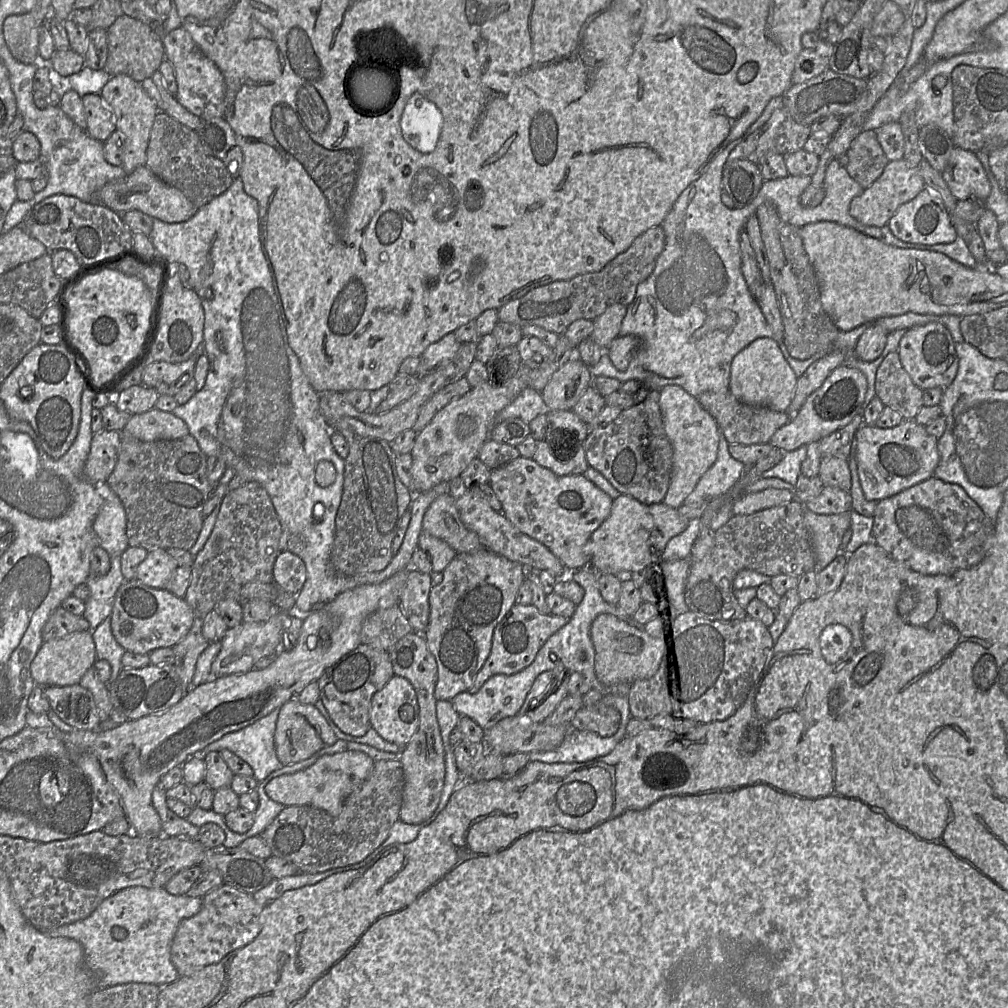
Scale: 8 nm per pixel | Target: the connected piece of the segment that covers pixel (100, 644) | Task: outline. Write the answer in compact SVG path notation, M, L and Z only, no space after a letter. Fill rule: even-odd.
M111 617L106 618L93 630L92 636L96 646L96 657L101 660L107 660L110 663L111 675L109 681L114 681L124 669L121 660L126 650L113 635Z

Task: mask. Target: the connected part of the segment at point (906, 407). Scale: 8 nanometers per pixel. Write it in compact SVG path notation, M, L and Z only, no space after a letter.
M898 351L889 353L879 366L875 382L876 394L884 405L898 410L904 419L914 419L924 406L923 390L911 379L903 367Z

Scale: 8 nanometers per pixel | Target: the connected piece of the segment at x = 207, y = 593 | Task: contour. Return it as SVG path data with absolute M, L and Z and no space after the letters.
M256 481L244 483L224 496L211 535L204 547L195 556L192 566L191 583L184 596L194 614L193 625L187 635L178 644L173 646L173 665L185 691L191 689L197 660L210 644L203 635L203 625L206 616L216 608L220 601L227 598L239 600L243 604L241 588L248 582L259 581L273 584L273 566L277 556L283 551L279 546L281 536L282 526L279 517L270 496L260 483Z

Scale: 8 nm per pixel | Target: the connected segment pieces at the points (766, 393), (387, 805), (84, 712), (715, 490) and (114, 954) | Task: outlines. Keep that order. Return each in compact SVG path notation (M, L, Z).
M758 338L734 357L729 390L745 404L787 412L798 378L781 352L778 342L774 338Z
M399 760L376 761L368 777L345 799L337 817L309 805L288 806L259 836L269 846L272 856L294 863L298 867L298 873L322 873L333 868L357 864L387 839L391 827L399 820L404 783L403 766Z
M80 683L44 687L51 709L75 730L98 730L100 718L93 694Z
M720 432L717 459L700 478L693 492L686 497L685 505L708 503L727 493L743 477L746 465L731 456L729 445Z
M132 886L105 899L85 919L40 931L50 937L65 937L79 942L87 966L103 989L127 983L164 987L180 978L171 960L171 946L179 924L201 910L202 900L186 894L172 895L165 888Z

